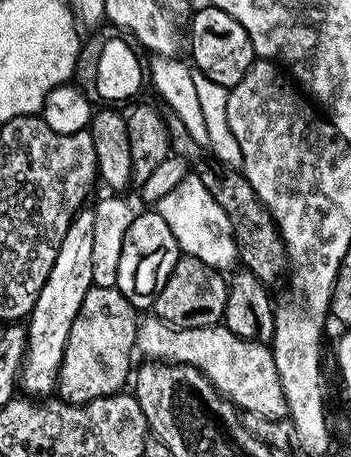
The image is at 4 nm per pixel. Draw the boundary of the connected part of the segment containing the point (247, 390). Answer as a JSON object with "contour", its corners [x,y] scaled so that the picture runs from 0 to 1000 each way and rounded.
{"contour":[[[419,694],[396,705],[390,733],[390,766],[399,777],[410,775],[410,786],[510,792],[519,801],[561,805],[684,899],[758,915],[818,915],[812,858],[801,849],[801,823],[789,823],[789,796],[772,777],[769,755],[678,740],[632,709],[501,722],[447,694]]]}

